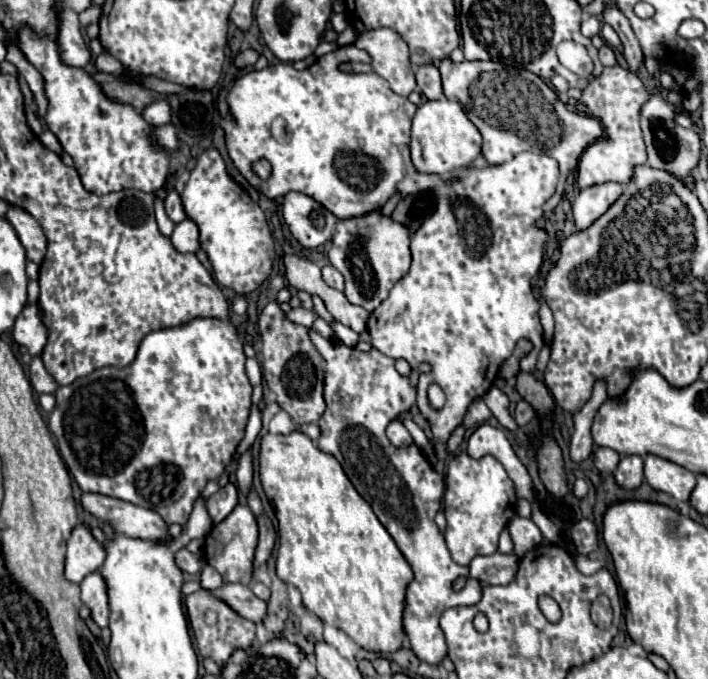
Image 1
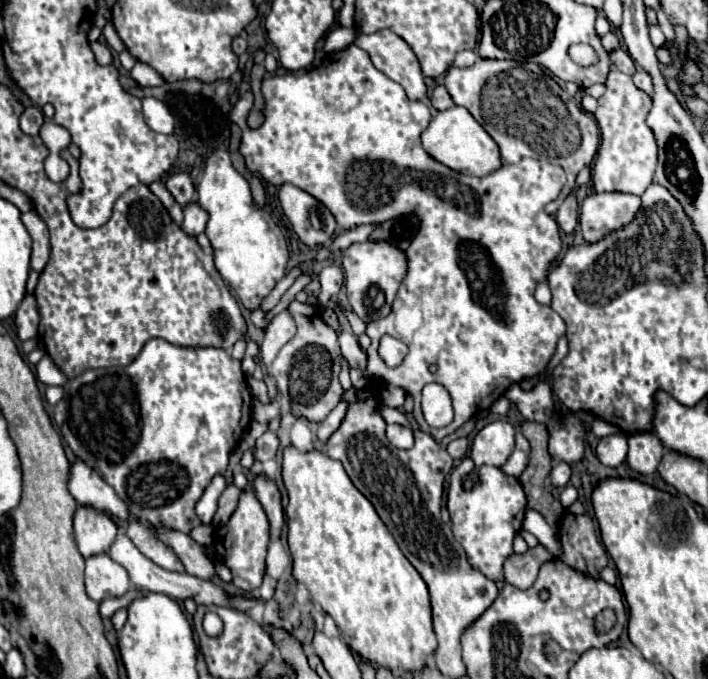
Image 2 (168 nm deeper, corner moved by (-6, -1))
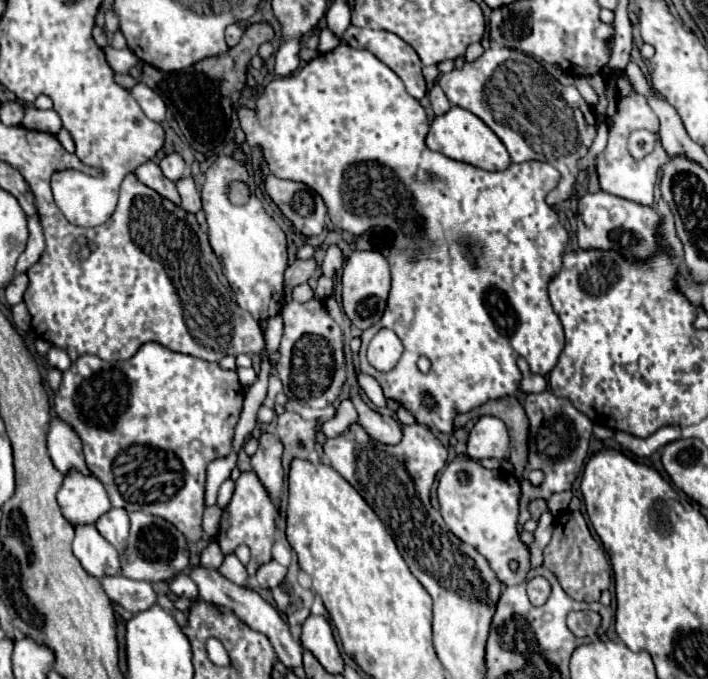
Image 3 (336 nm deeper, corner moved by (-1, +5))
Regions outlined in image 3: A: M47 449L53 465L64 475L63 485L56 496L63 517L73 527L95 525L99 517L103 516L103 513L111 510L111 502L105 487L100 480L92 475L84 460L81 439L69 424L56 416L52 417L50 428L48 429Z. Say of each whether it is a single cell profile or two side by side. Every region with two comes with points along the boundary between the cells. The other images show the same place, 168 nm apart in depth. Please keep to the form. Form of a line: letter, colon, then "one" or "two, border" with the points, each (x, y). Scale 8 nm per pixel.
A: two, border (91, 475), (71, 470), (64, 476)

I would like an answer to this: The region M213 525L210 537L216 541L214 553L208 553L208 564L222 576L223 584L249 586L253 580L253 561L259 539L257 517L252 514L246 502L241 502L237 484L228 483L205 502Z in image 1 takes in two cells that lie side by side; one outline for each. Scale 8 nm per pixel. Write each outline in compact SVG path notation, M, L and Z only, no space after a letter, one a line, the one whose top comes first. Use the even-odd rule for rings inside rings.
M228 483L219 491L216 491L214 495L210 496L205 502L208 514L210 515L213 525L221 523L225 520L225 517L230 516L233 513L233 509L237 507L241 502L241 497L238 492L237 484L233 485Z
M240 502L230 516L217 523L210 537L216 541L214 553L208 553L208 564L222 576L223 584L242 584L249 586L253 580L253 561L259 539L257 517L252 514L246 502Z

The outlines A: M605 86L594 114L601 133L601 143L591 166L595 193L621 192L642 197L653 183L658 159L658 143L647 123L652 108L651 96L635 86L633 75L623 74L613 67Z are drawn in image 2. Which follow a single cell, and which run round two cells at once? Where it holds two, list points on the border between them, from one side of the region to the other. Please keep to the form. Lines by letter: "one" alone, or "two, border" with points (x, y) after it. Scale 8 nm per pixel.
A: one

